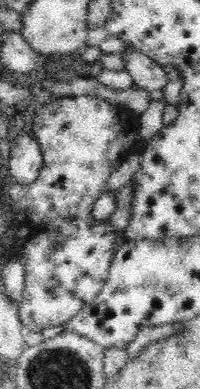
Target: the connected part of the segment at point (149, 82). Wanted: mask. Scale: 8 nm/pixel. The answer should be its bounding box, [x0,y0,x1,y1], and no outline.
[121,46,170,92]

